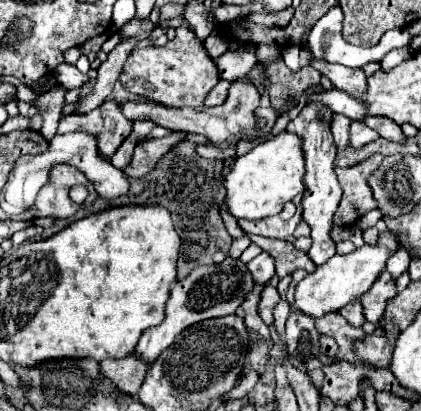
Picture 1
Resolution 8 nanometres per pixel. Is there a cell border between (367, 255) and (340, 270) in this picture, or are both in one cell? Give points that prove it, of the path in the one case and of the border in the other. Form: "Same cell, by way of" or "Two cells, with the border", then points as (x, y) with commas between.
Same cell, by way of (351, 261)

